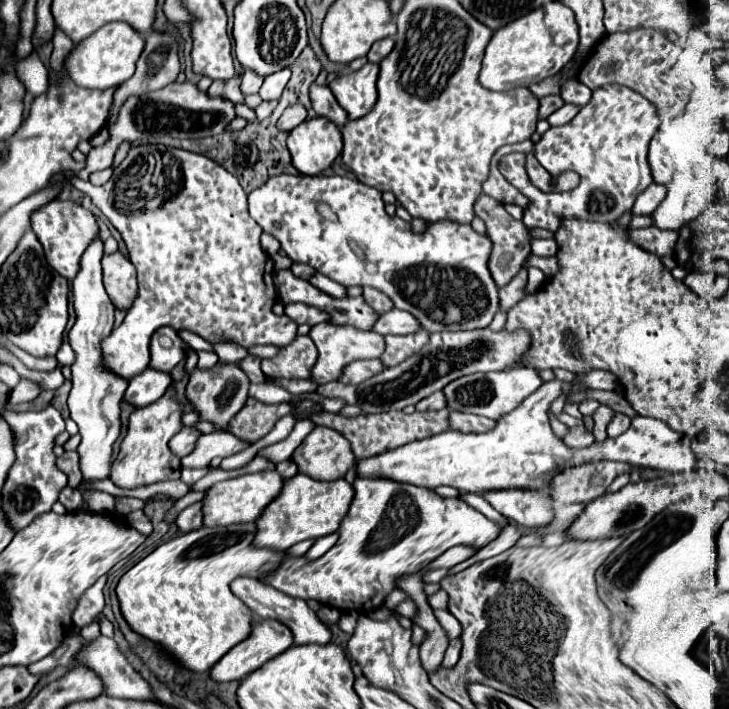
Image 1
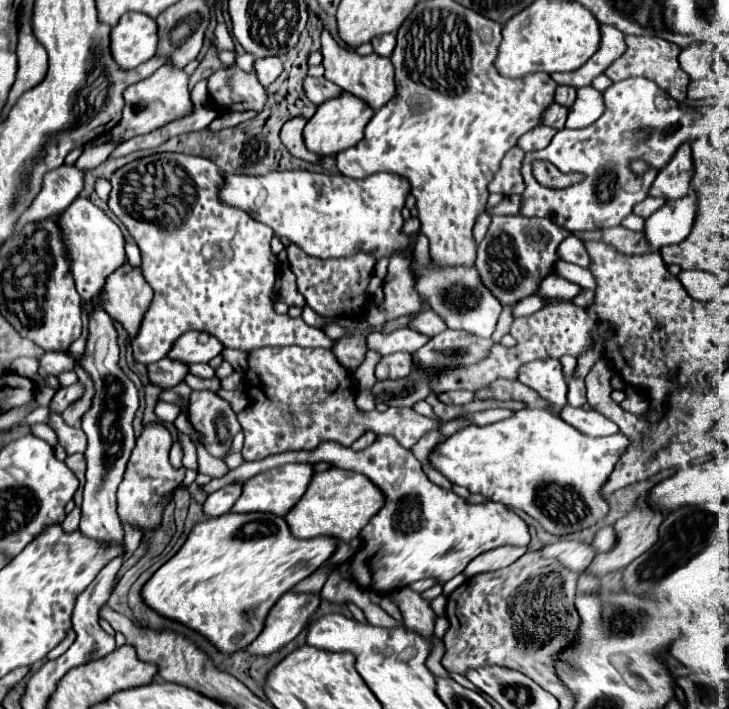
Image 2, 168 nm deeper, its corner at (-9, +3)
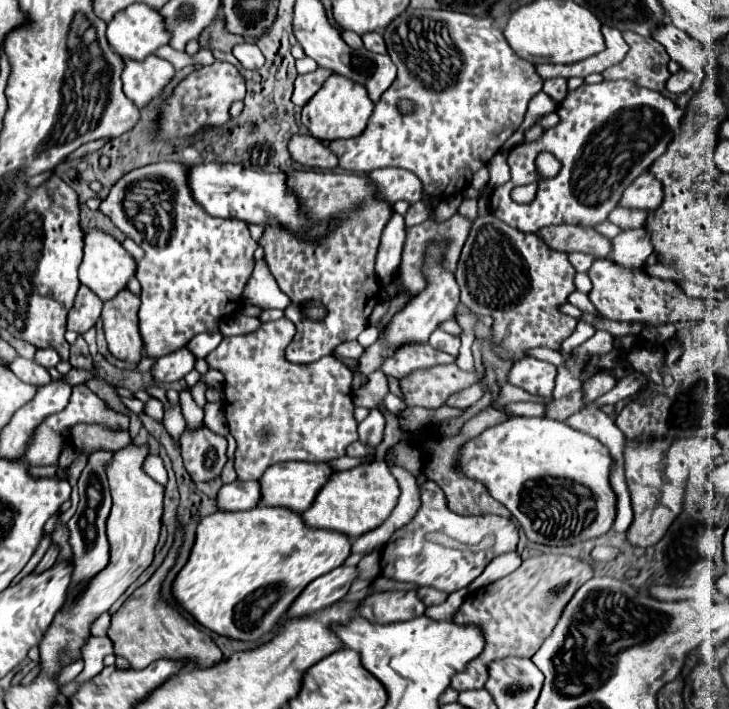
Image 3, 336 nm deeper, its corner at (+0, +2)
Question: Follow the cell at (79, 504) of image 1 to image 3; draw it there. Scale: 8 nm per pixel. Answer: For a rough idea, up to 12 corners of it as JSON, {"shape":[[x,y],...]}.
{"shape":[[51,545],[41,563],[35,567],[35,575],[45,573],[55,565],[57,549]]}

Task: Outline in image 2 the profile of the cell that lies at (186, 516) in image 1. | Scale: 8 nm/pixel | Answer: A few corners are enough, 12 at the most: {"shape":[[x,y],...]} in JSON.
{"shape":[[240,484],[220,488],[202,506],[210,518],[226,514],[238,500]]}

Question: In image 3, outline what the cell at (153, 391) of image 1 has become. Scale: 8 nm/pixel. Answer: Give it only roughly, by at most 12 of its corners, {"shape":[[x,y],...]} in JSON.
{"shape":[[183,347],[157,359],[153,377],[179,381],[193,371],[195,355]]}

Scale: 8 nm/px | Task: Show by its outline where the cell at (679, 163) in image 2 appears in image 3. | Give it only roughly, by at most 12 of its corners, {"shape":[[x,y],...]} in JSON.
{"shape":[[637,177],[621,197],[625,209],[653,211],[661,205],[661,183]]}

